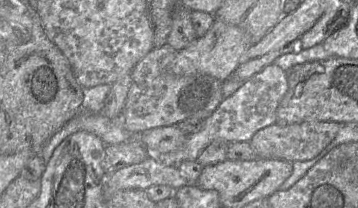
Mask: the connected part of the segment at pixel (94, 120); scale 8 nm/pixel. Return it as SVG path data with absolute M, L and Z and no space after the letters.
M81 113L67 122L41 149L41 156L47 163L54 150L70 135L86 131L98 136L105 145L113 145L130 140L133 135L125 128L123 113L115 118L108 118L103 113Z

